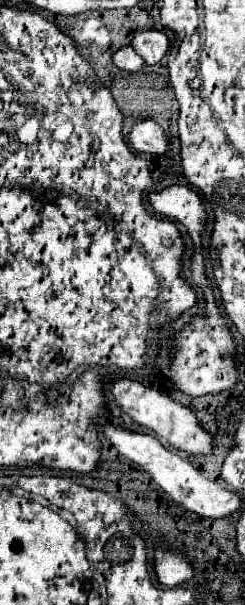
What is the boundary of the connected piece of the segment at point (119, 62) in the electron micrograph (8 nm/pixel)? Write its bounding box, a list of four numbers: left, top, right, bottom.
[113,46,143,72]

